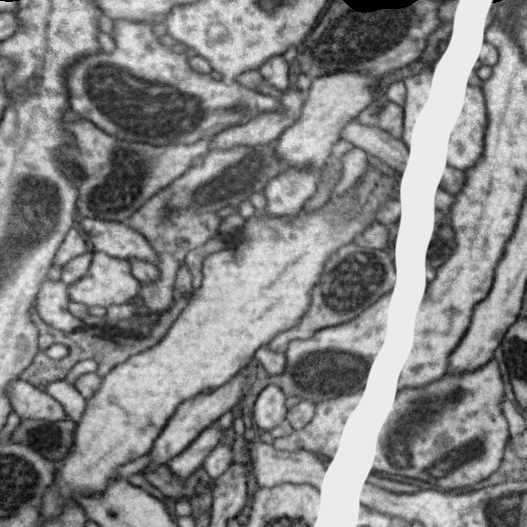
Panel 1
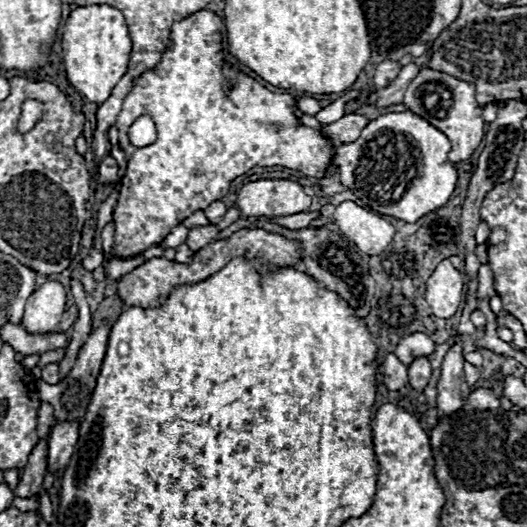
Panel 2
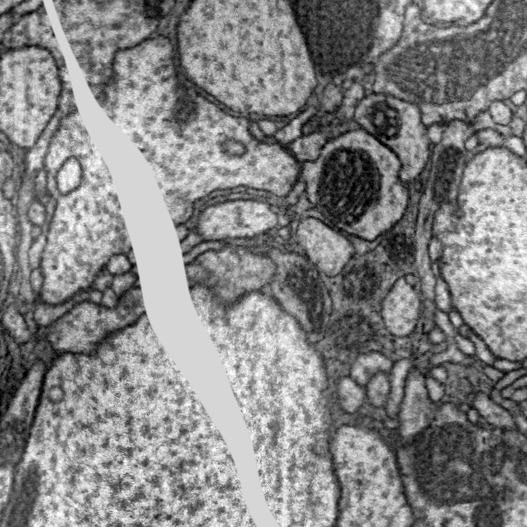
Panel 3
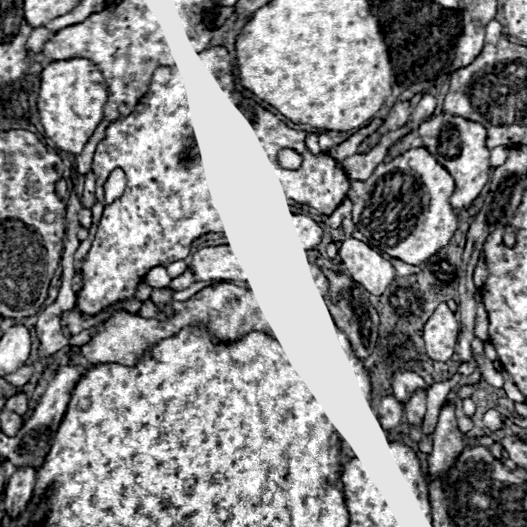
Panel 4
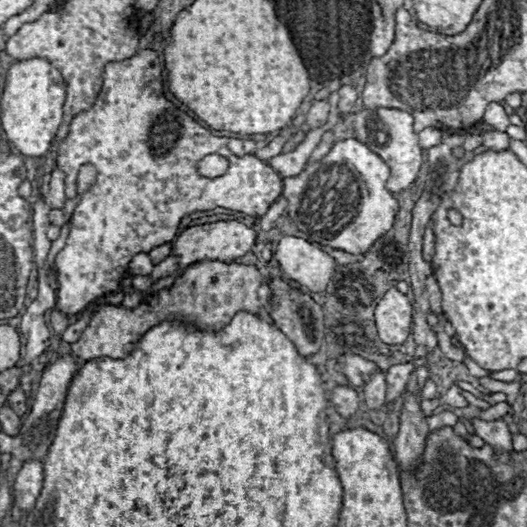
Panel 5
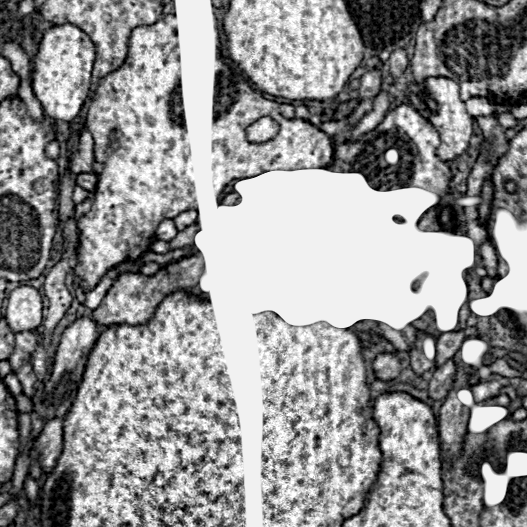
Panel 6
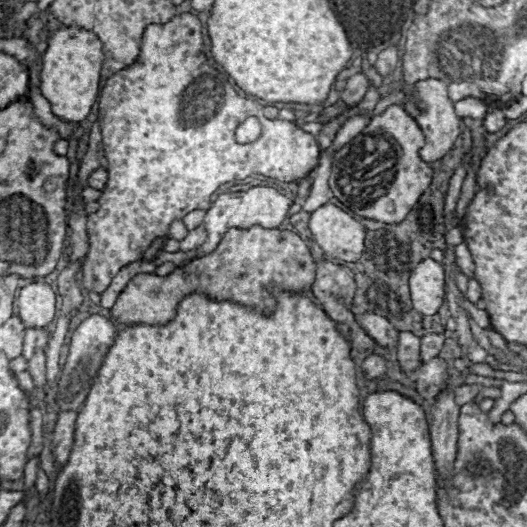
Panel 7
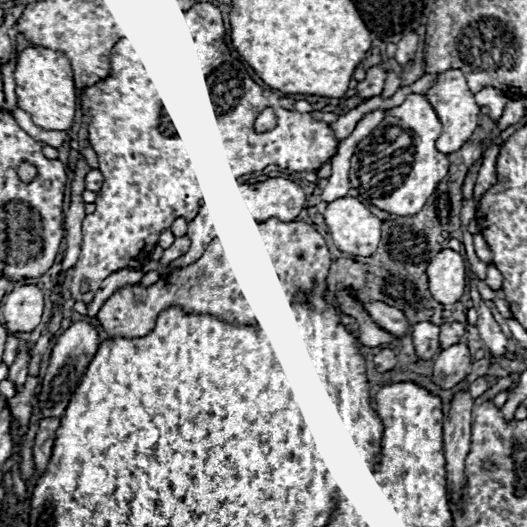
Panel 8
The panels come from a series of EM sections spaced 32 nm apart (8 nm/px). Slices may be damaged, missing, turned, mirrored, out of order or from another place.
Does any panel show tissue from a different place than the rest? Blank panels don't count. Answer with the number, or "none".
1

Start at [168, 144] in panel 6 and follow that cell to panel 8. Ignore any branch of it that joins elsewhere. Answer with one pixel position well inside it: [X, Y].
[156, 140]

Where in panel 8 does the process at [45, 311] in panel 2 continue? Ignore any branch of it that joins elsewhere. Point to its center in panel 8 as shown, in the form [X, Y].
[24, 308]

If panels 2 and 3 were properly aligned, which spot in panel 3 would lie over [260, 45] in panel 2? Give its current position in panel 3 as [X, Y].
[213, 68]

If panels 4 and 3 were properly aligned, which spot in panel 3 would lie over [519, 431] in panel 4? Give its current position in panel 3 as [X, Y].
[495, 395]

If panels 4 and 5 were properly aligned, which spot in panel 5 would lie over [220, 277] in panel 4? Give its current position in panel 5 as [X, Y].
[205, 256]

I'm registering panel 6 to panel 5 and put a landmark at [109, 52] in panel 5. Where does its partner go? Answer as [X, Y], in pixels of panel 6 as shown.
[136, 17]

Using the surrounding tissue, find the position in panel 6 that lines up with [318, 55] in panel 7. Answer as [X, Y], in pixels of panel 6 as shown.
[335, 53]

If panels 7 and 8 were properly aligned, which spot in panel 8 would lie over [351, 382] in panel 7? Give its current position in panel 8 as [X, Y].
[362, 376]

